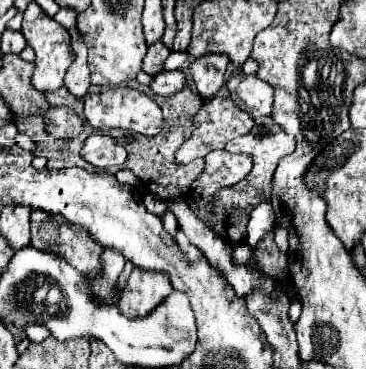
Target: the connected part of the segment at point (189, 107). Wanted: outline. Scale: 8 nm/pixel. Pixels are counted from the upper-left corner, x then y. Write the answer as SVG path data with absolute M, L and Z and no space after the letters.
M184 86L184 90L178 90L178 94L170 94L170 96L156 96L152 92L150 98L156 100L156 104L160 106L160 110L164 112L164 128L158 136L154 138L144 138L141 134L134 134L135 140L128 142L124 134L116 134L116 138L120 138L120 144L126 146L128 150L128 160L124 162L122 168L128 168L134 172L134 176L138 176L152 194L156 194L162 200L176 200L180 196L184 196L190 188L190 184L204 172L204 160L198 158L186 166L176 166L174 164L174 152L180 148L182 142L186 142L192 134L192 116L200 110L202 100L198 98L198 92L192 90L194 86Z

